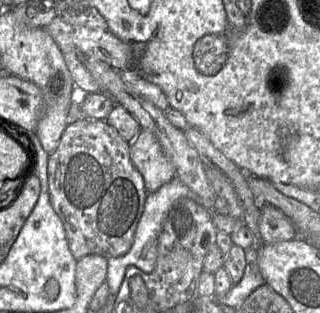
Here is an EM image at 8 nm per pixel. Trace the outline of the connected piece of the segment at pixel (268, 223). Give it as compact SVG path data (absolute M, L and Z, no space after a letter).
M270 204L261 207L259 231L263 244L290 241L297 237L297 230L288 217Z

